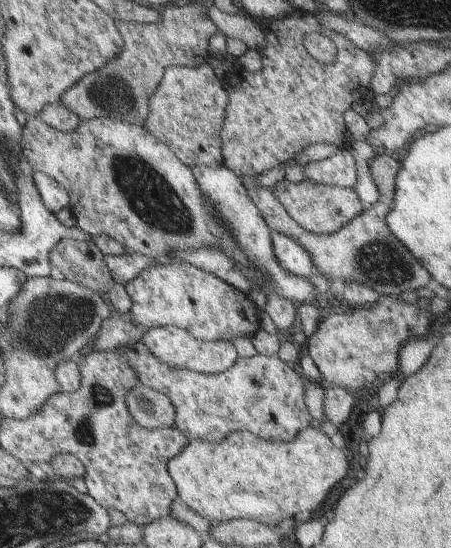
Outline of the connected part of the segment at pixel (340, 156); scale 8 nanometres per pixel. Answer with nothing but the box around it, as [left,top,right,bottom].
[304,148,356,188]

